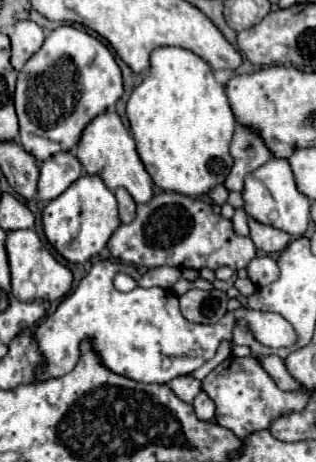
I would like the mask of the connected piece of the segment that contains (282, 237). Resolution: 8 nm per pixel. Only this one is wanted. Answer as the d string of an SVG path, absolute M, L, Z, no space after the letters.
M249 221L249 229L255 247L263 253L281 253L291 241L289 233L275 229L271 225L263 225L259 221Z

